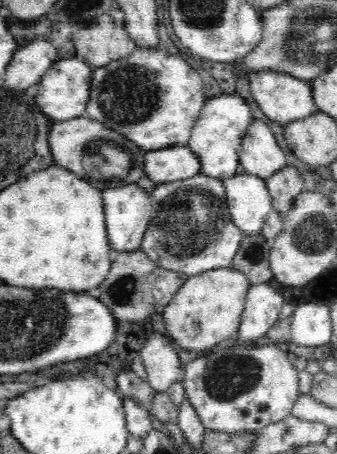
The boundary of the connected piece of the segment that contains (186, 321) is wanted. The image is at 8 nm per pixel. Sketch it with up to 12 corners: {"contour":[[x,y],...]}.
{"contour":[[187,276],[164,307],[167,338],[203,354],[234,339],[249,279]]}

